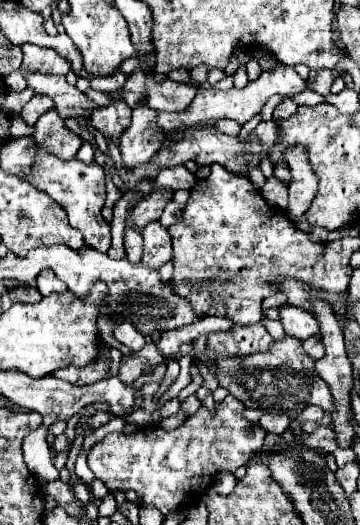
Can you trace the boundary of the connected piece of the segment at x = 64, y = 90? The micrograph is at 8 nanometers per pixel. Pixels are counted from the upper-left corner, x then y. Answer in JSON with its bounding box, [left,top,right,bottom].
[27,73,97,119]

